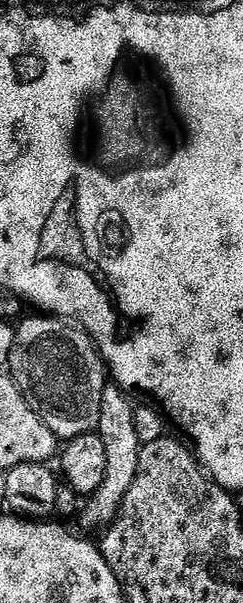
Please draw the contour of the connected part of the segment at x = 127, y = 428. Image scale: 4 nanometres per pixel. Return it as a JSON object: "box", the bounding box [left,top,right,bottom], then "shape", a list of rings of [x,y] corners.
{"box":[80,384,142,527],"shape":[[[108,384],[104,391],[99,391],[94,430],[100,435],[101,446],[105,449],[105,476],[99,488],[87,499],[88,507],[85,508],[84,515],[80,518],[84,526],[107,527],[115,518],[126,492],[130,490],[130,484],[134,484],[142,443],[136,436],[136,414],[131,404],[128,403],[128,398],[129,395],[115,384]]]}

